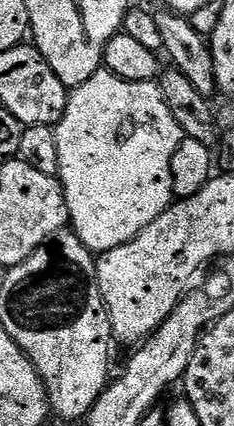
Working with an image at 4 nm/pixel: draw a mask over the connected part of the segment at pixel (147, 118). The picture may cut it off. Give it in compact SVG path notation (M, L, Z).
M103 68L95 72L92 80L73 87L69 91L69 96L70 99L66 105L64 116L58 121L54 131L56 152L58 153L56 177L62 183L66 207L70 213L69 225L72 227L74 235L95 255L107 254L112 248L120 248L120 244L128 244L128 240L132 240L140 232L144 232L144 228L148 228L148 224L152 224L152 220L159 218L175 201L170 165L172 164L172 152L176 152L176 148L182 143L184 135L180 124L176 124L176 119L172 117L172 112L168 112L168 104L164 104L164 96L160 92L157 81L129 82L128 80L120 80L120 76L116 76L111 70Z

